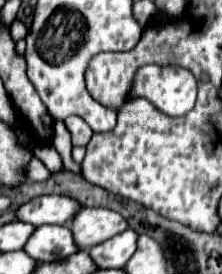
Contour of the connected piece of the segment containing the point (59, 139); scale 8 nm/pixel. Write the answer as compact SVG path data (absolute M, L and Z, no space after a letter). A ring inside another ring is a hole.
M55 121L53 129L54 137L52 144L61 155L64 167L70 171L73 171L74 173L80 174L80 164L75 163L71 157L71 136L65 126L64 121Z

